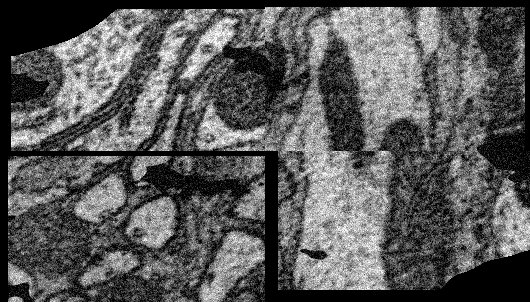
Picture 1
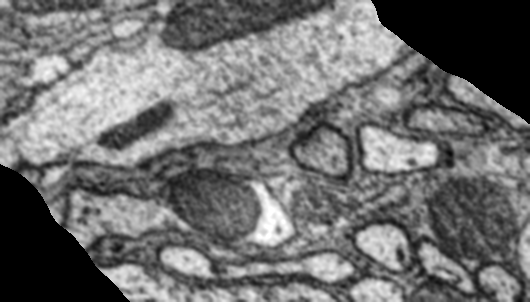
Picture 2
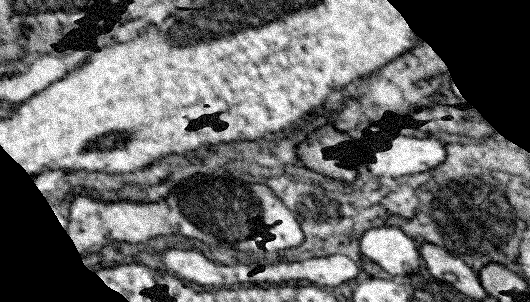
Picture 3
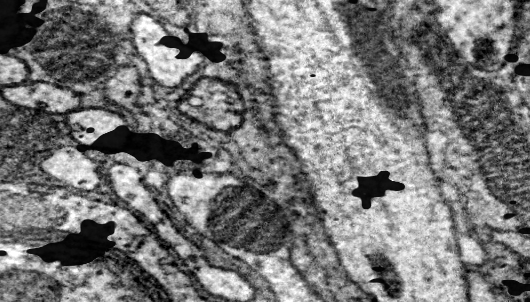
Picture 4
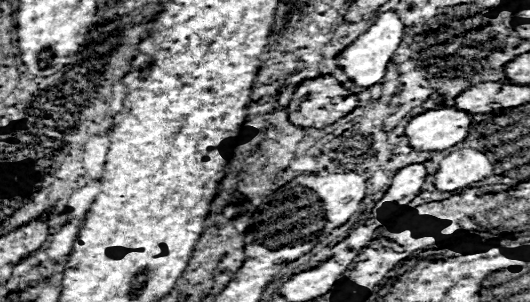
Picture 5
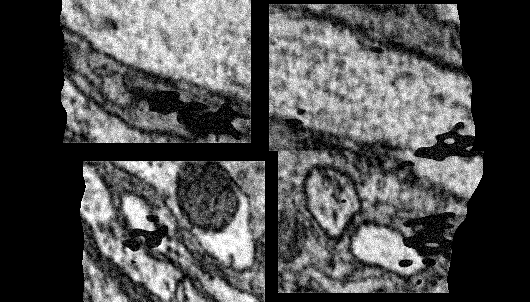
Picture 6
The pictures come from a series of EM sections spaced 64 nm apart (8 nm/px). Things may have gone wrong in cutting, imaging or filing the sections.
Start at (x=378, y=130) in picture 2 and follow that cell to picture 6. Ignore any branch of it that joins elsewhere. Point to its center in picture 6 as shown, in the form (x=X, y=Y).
(x=371, y=244)

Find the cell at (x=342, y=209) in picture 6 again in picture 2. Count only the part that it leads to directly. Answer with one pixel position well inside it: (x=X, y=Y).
(x=325, y=149)

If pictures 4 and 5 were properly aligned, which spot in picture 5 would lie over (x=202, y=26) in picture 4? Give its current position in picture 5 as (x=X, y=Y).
(x=327, y=26)

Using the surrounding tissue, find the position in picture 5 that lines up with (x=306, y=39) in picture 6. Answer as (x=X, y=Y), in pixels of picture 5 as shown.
(x=152, y=106)

